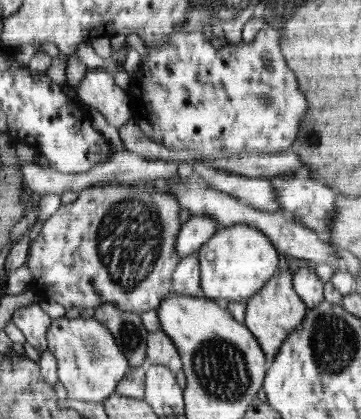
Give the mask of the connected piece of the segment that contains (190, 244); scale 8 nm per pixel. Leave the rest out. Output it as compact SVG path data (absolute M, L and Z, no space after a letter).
M194 215L182 227L174 245L175 255L182 259L196 254L215 235L218 224L206 215Z

